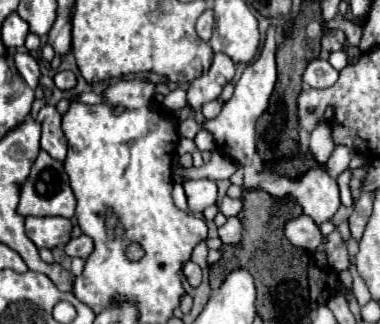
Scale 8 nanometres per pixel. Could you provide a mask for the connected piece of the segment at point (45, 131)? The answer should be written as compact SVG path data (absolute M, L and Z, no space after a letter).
M43 106L37 120L41 122L41 148L55 160L65 160L67 140L61 130L61 114L55 106Z

